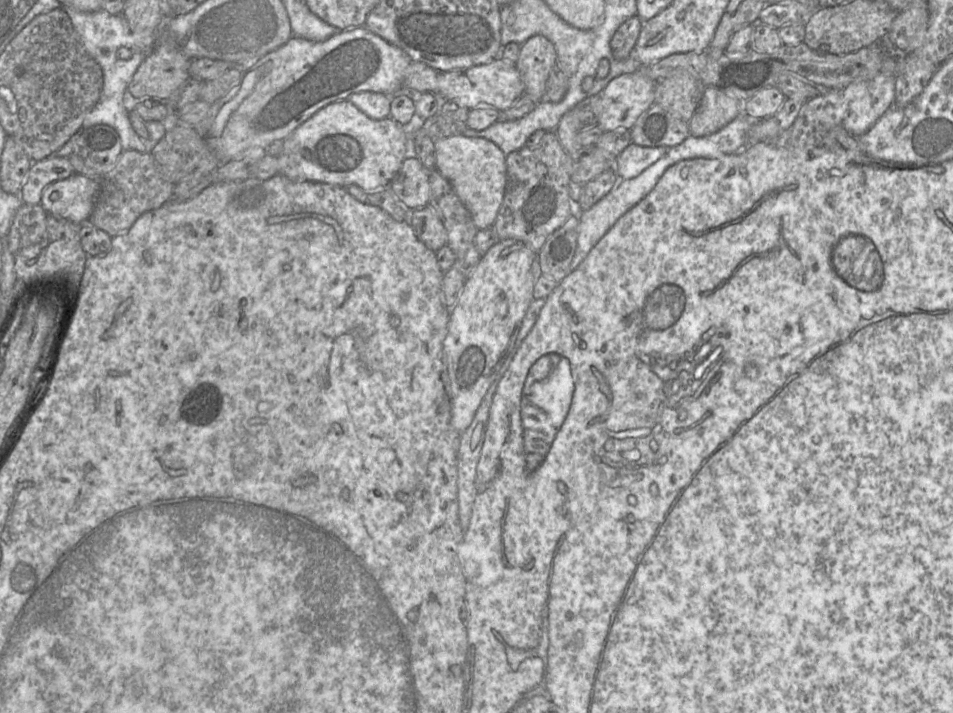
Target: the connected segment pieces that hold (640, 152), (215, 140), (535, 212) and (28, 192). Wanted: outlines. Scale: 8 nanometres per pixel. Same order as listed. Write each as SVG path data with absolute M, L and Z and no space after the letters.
M631 143L614 160L613 169L619 180L628 180L660 159L669 148L644 147Z
M363 26L339 31L330 38L319 42L307 40L305 38L293 35L284 45L267 53L266 55L261 57L253 67L243 72L243 75L238 85L231 89L225 96L211 104L206 118L193 127L195 127L195 129L200 135L207 138L209 146L221 161L242 159L244 158L245 153L248 150L254 148L264 148L266 150L274 141L283 141L298 126L308 120L318 110L333 102L345 100L354 93L370 91L383 93L388 96L394 96L396 93L401 92L401 90L403 89L404 74L411 62L412 61L410 57L401 48L390 44L389 42L387 42L380 36L372 33Z
M548 131L536 147L528 149L524 146L506 155L506 169L504 198L492 227L499 240L521 241L533 252L538 253L547 238L576 211L569 197L573 159L563 149L556 133Z
M48 156L34 161L21 188L22 201L27 204L40 204L42 191L48 184L74 173L68 157Z

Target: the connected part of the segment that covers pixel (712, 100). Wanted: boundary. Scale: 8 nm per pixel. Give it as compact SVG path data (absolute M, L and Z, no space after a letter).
M705 87L698 108L688 122L691 136L701 137L719 131L742 112L742 104L714 87Z

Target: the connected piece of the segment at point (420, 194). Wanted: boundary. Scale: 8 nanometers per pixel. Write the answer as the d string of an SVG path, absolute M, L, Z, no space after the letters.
M406 157L402 166L388 185L401 203L411 212L429 204L430 171L415 157Z

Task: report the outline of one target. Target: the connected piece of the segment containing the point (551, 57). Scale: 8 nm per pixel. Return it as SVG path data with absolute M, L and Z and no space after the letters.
M535 35L521 45L515 66L524 83L524 95L538 104L544 99L546 82L556 66L556 50L543 35Z

